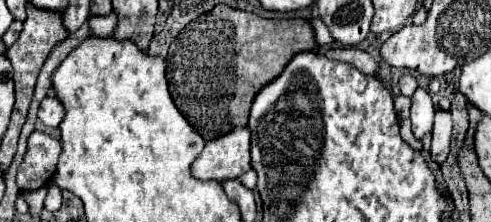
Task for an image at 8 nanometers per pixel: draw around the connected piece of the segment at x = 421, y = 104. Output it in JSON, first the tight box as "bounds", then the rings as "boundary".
{"bounds":[411,88,435,140],"boundary":[[[417,88],[415,94],[411,96],[411,122],[413,122],[413,134],[417,140],[423,140],[427,134],[433,130],[433,116],[435,116],[435,106],[427,90]]]}

